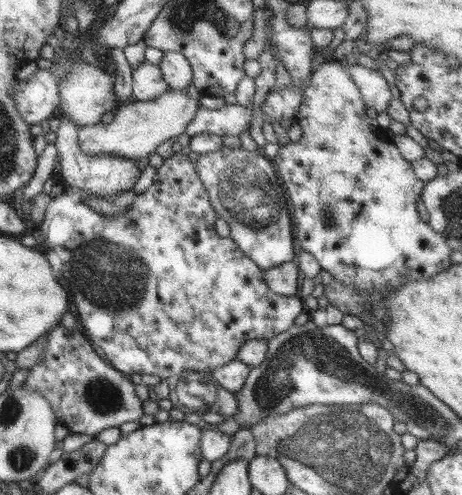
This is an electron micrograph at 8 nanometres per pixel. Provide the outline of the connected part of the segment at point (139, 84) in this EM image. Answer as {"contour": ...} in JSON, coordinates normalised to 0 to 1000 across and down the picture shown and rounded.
{"contour":[[[316,121],[288,141],[286,158],[286,194],[292,204],[338,204],[368,182],[344,131],[325,129]]]}

